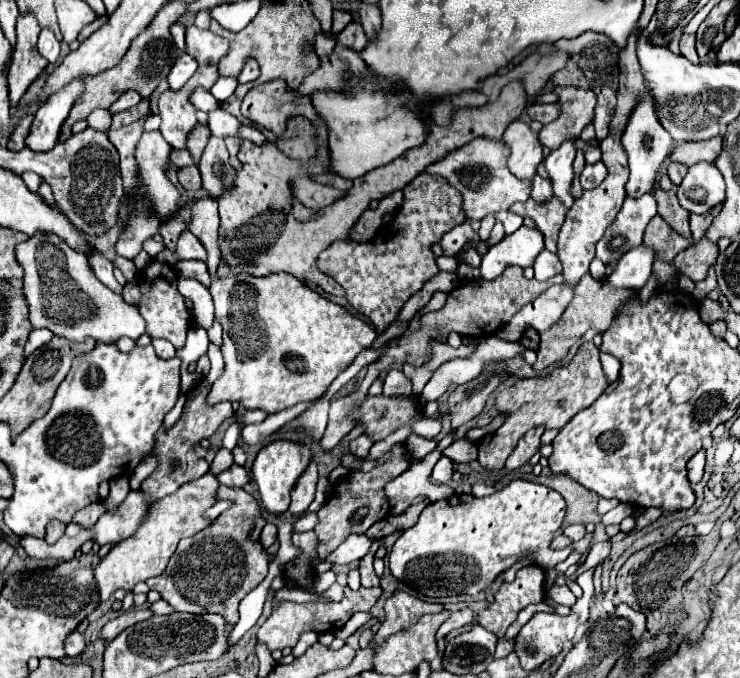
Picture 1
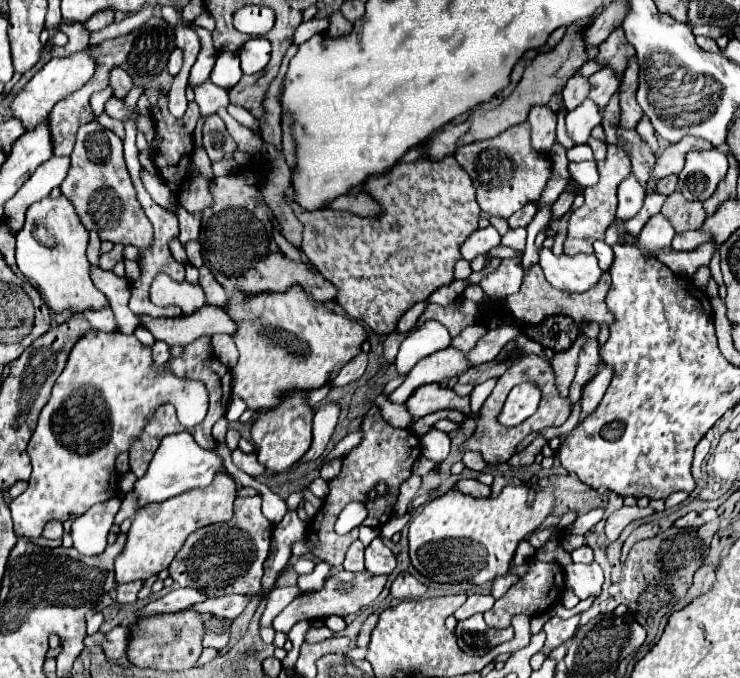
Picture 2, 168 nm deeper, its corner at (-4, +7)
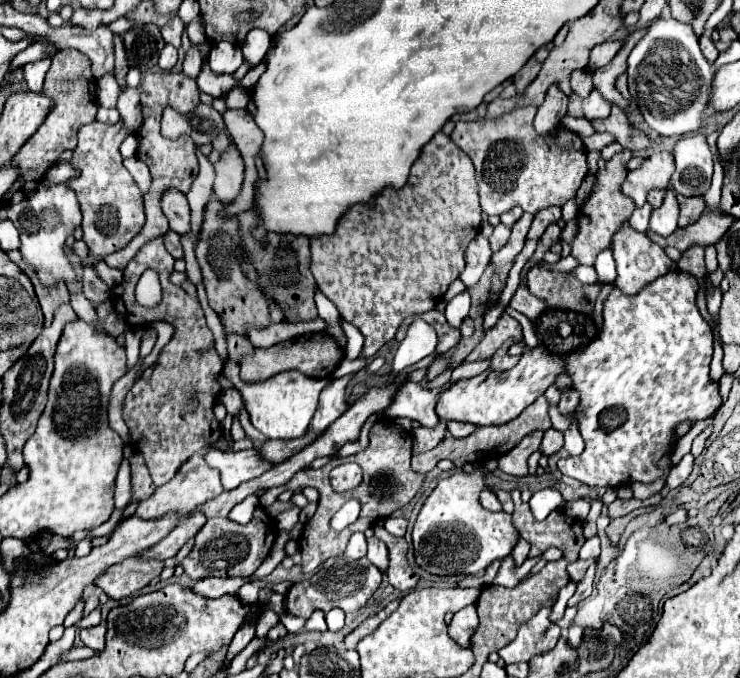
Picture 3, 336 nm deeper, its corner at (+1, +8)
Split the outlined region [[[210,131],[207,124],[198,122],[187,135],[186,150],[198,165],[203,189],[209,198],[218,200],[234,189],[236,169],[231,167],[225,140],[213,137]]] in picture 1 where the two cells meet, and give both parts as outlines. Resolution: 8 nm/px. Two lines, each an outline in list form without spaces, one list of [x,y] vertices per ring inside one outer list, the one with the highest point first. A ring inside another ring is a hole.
[[[197,123],[195,125],[195,129],[187,135],[187,151],[193,155],[193,159],[197,165],[199,164],[200,158],[203,155],[203,151],[205,151],[205,147],[207,147],[207,143],[209,142],[209,138],[212,136],[210,132],[209,126],[203,123]]]
[[[211,136],[202,154],[198,164],[202,187],[209,198],[218,200],[234,189],[236,169],[231,167],[225,140]]]

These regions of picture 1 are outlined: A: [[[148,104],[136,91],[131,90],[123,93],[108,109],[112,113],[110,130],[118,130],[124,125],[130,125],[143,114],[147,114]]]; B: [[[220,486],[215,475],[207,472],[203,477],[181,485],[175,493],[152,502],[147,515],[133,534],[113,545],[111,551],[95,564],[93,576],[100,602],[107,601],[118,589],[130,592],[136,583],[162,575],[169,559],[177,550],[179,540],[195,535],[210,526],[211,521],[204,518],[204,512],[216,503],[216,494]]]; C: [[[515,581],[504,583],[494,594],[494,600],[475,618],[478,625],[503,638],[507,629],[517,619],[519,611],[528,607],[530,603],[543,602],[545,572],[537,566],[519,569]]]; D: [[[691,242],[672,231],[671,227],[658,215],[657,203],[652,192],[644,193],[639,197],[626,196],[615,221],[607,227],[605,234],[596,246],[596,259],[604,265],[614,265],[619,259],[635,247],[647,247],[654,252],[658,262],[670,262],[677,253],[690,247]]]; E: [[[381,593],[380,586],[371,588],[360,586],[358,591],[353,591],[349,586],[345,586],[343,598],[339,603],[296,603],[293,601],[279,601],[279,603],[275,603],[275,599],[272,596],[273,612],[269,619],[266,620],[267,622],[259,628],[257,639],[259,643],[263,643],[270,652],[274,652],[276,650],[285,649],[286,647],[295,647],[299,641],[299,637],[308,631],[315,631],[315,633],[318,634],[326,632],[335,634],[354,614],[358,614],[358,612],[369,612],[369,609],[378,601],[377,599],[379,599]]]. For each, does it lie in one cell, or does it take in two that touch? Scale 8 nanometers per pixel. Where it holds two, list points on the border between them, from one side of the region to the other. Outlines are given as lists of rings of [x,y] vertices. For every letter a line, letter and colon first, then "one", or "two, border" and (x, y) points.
A: two, border (143, 99), (127, 110), (112, 114)
B: one
C: one
D: two, border (657, 215), (646, 225), (641, 241), (642, 245)
E: one

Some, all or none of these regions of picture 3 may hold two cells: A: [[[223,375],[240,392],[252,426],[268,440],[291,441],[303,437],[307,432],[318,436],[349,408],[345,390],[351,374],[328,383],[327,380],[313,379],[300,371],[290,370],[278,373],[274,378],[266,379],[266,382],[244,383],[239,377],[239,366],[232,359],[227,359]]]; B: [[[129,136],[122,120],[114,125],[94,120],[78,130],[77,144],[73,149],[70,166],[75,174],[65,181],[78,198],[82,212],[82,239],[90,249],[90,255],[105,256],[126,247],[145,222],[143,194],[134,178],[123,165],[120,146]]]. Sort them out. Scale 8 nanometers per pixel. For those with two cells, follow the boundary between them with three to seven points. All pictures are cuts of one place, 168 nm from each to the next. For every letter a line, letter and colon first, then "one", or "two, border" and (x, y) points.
A: two, border (328, 383), (318, 395), (317, 407), (308, 424), (309, 431)
B: one

